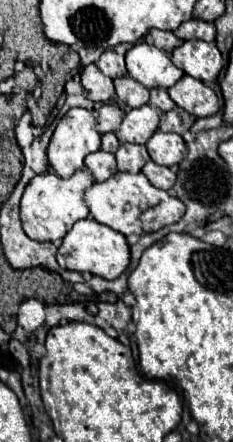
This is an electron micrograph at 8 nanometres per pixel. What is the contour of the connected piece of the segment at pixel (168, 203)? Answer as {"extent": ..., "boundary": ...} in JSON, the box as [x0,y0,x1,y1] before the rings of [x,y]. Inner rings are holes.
{"extent":[86,172,186,236],"boundary":[[[116,172],[112,178],[104,182],[94,182],[86,190],[86,206],[90,208],[94,220],[122,232],[124,236],[130,234],[142,236],[148,232],[156,232],[168,224],[176,224],[186,210],[186,206],[178,198],[170,196],[166,190],[152,186],[142,172],[138,174]],[[126,204],[130,204],[130,210],[124,210]]]}

